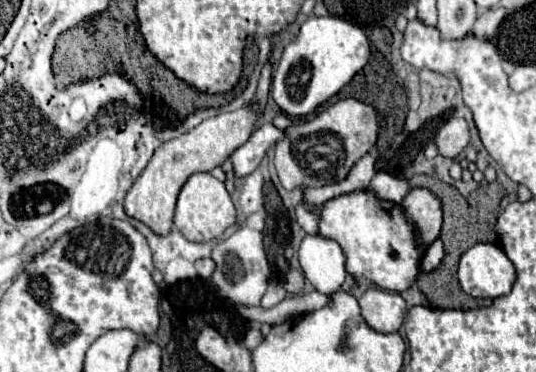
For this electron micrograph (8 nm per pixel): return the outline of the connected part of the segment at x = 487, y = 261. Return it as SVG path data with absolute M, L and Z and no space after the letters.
M477 243L459 261L459 283L471 297L495 299L509 295L517 273L505 251L495 243Z

